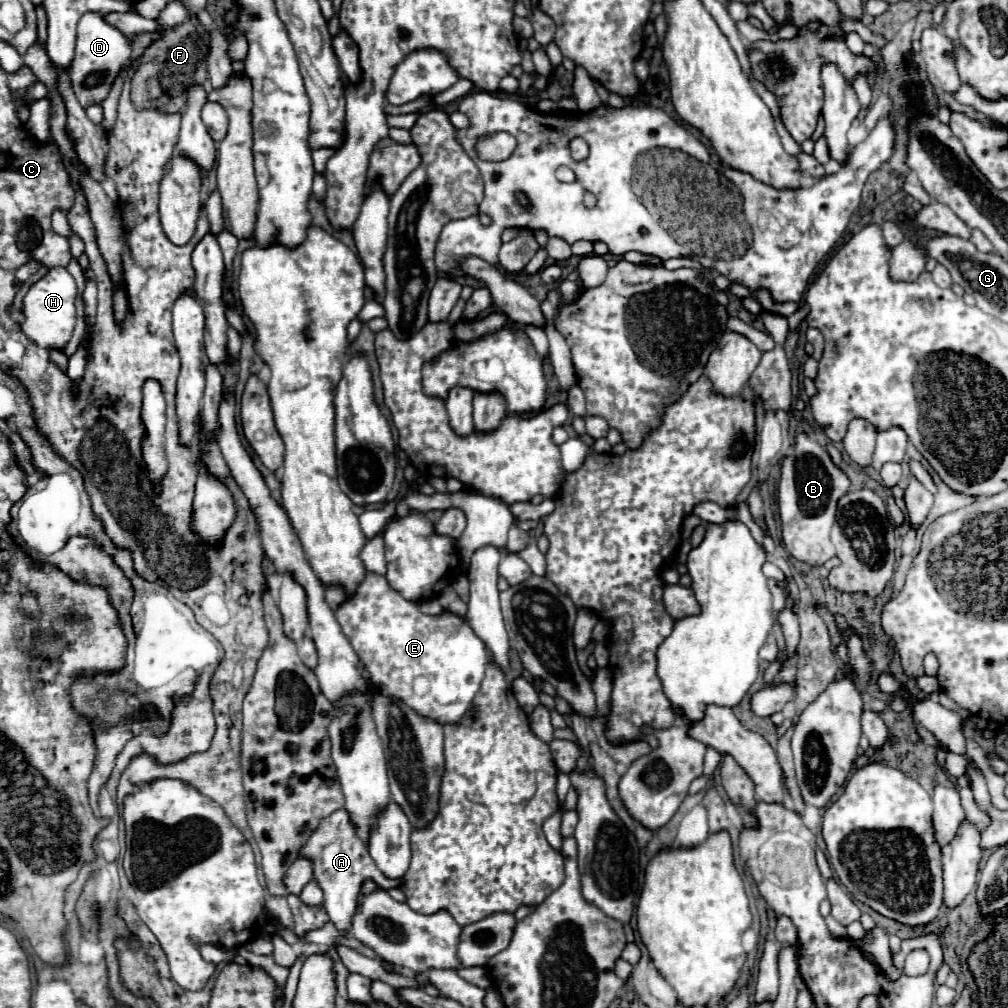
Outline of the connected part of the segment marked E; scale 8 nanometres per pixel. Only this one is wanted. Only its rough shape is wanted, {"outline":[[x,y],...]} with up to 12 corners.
{"outline":[[367,572],[335,618],[385,696],[459,722],[489,660]]}

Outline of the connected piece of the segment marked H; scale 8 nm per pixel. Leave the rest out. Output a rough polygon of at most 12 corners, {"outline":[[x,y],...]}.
{"outline":[[51,268],[23,300],[21,328],[41,348],[65,348],[77,286]]}

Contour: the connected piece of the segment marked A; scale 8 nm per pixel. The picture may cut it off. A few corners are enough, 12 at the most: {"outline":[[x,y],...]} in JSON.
{"outline":[[345,808],[319,822],[301,856],[315,862],[331,922],[351,932],[365,880],[387,880]]}

